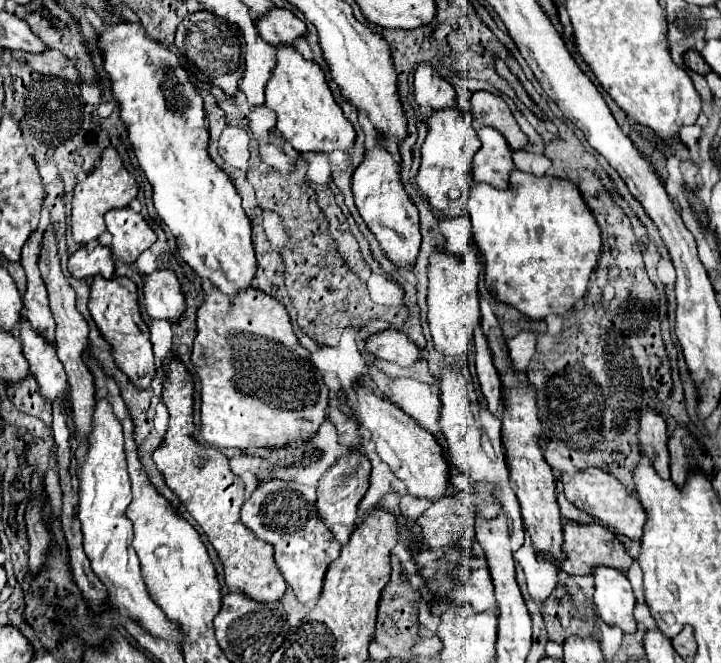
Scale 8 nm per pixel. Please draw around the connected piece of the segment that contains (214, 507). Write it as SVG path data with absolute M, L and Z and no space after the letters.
M172 359L170 365L168 365L168 371L166 371L166 381L164 381L164 401L166 401L168 413L170 413L170 427L168 427L164 445L154 451L154 463L162 471L166 485L178 495L178 499L182 501L186 511L196 519L196 523L204 529L212 547L218 551L218 557L224 563L226 585L240 589L246 597L260 601L260 603L280 601L286 593L286 583L284 583L284 577L280 575L280 571L276 571L276 565L272 563L272 547L268 543L256 539L252 535L252 531L248 531L240 521L240 507L244 503L242 479L236 477L230 471L226 455L222 455L218 449L214 449L210 445L200 445L192 439L192 429L194 429L194 423L192 423L192 393L194 393L194 383L192 383L190 373L186 371L186 367L178 359Z

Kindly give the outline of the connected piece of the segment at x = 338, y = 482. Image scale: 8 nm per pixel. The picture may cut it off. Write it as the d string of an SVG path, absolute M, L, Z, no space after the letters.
M352 451L348 459L338 459L318 481L318 499L316 511L320 521L332 529L334 525L354 525L358 517L358 503L368 491L368 475L370 475L370 461L368 457Z

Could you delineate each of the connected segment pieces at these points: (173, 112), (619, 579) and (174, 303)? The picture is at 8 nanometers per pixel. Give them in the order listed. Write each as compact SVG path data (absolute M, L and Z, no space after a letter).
M108 7L108 13L118 21L102 21L102 27L96 29L98 49L102 51L102 67L112 83L112 95L120 105L120 121L128 133L130 147L152 185L154 207L176 237L180 257L196 271L196 275L208 279L226 295L236 295L238 289L252 285L252 277L256 273L250 219L240 205L240 195L232 179L208 155L210 137L204 127L204 101L188 79L188 71L182 67L178 55L148 37L142 23L120 19L120 11L122 7Z
M594 567L594 603L596 613L602 621L608 625L618 625L624 633L636 631L636 619L632 615L636 599L630 587L630 581L626 579L620 569L614 567Z
M154 271L144 277L144 299L150 319L180 323L186 309L186 295L180 289L180 281L174 271Z

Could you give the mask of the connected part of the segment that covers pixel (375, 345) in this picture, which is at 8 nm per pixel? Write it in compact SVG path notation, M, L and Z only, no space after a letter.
M384 329L378 333L372 333L366 339L366 349L384 361L392 361L398 365L412 365L416 363L422 355L420 349L414 345L414 341L410 341L404 333L396 331L396 329Z

